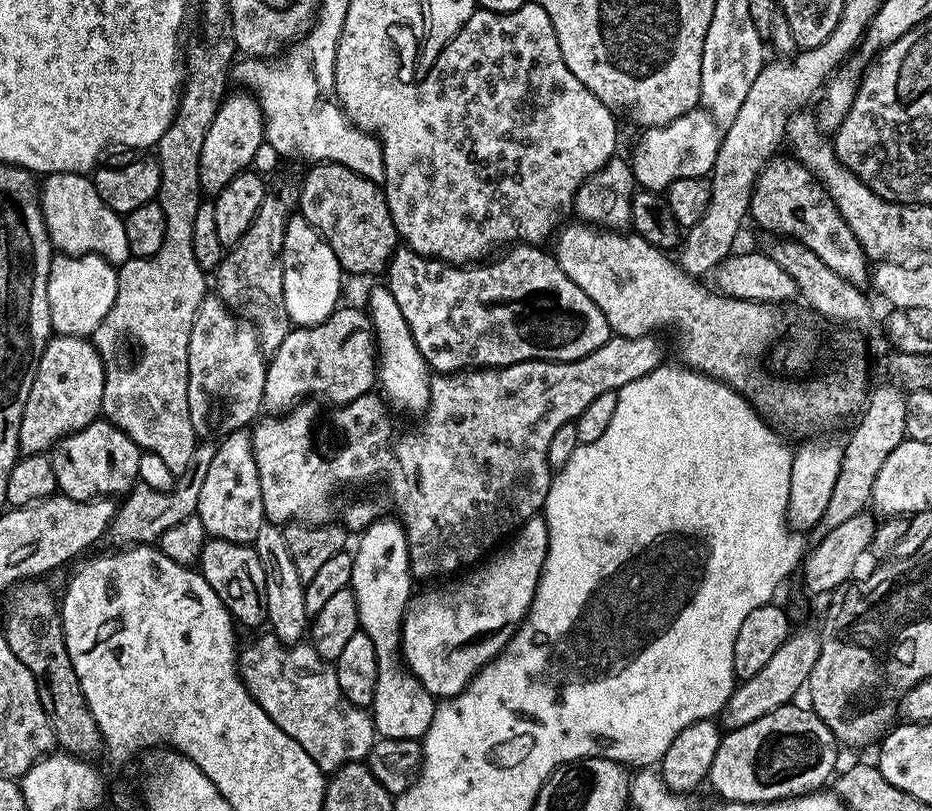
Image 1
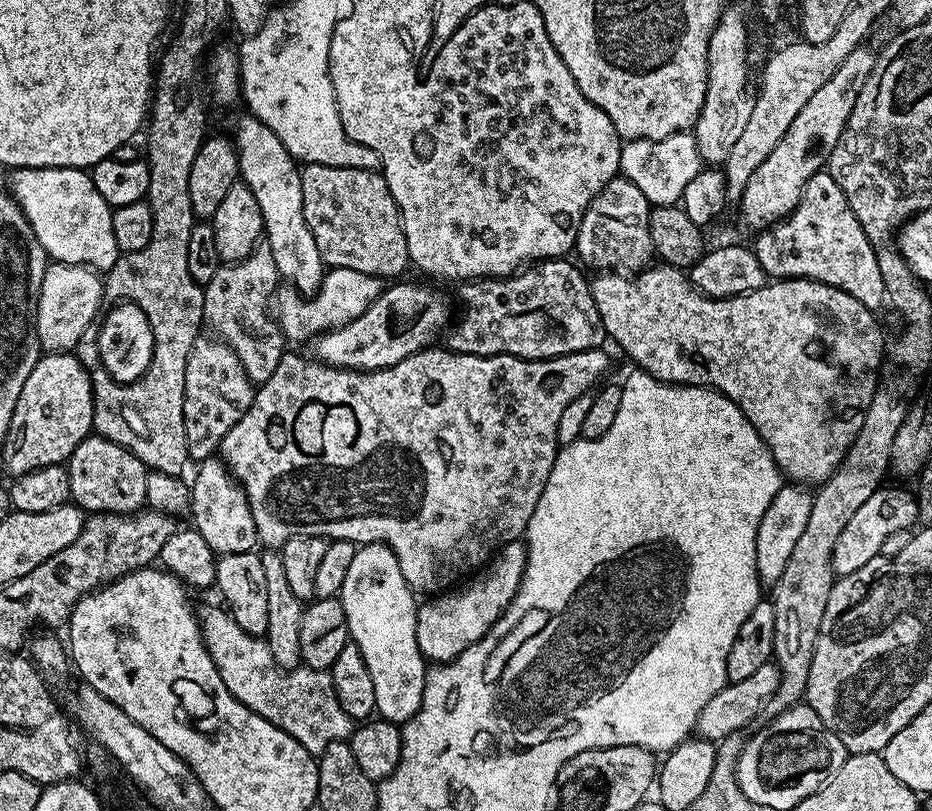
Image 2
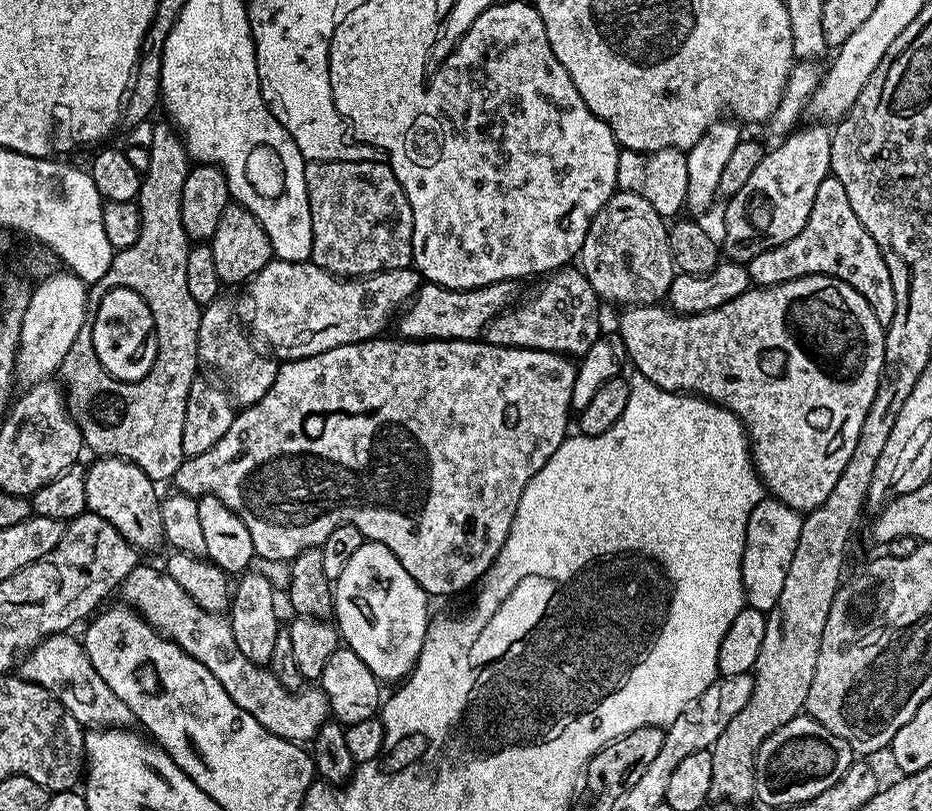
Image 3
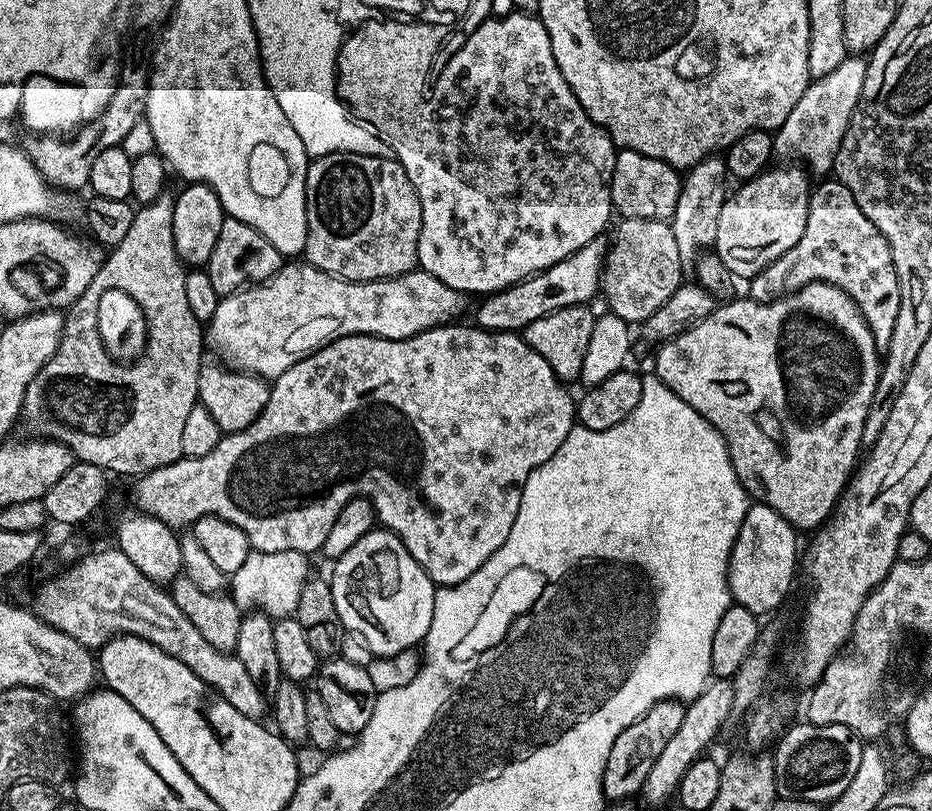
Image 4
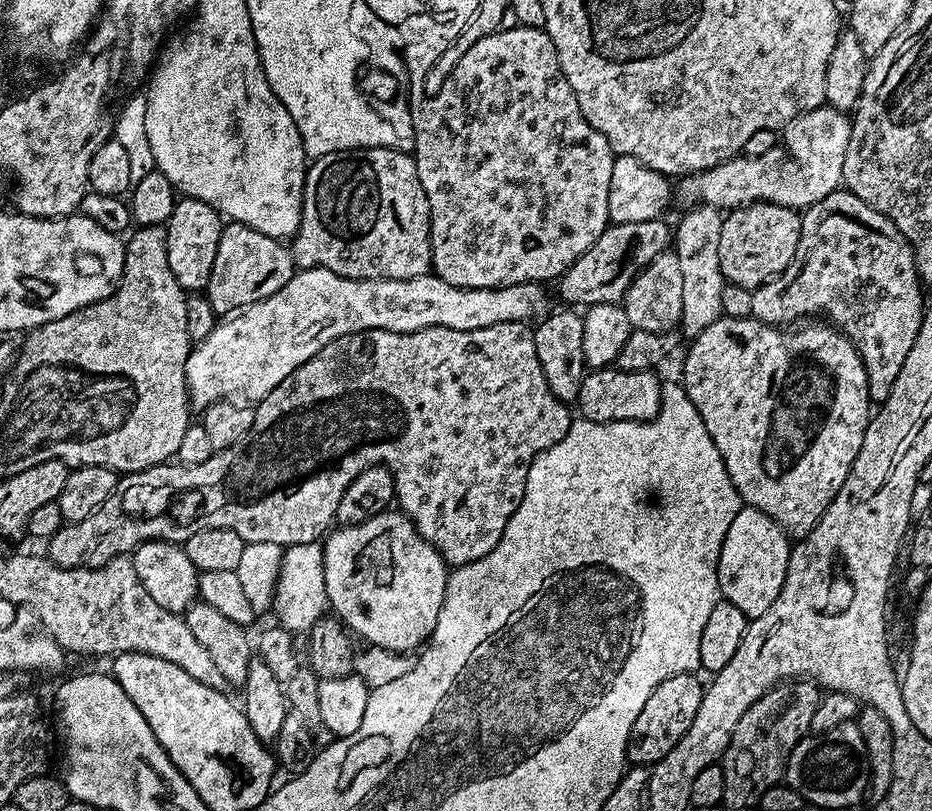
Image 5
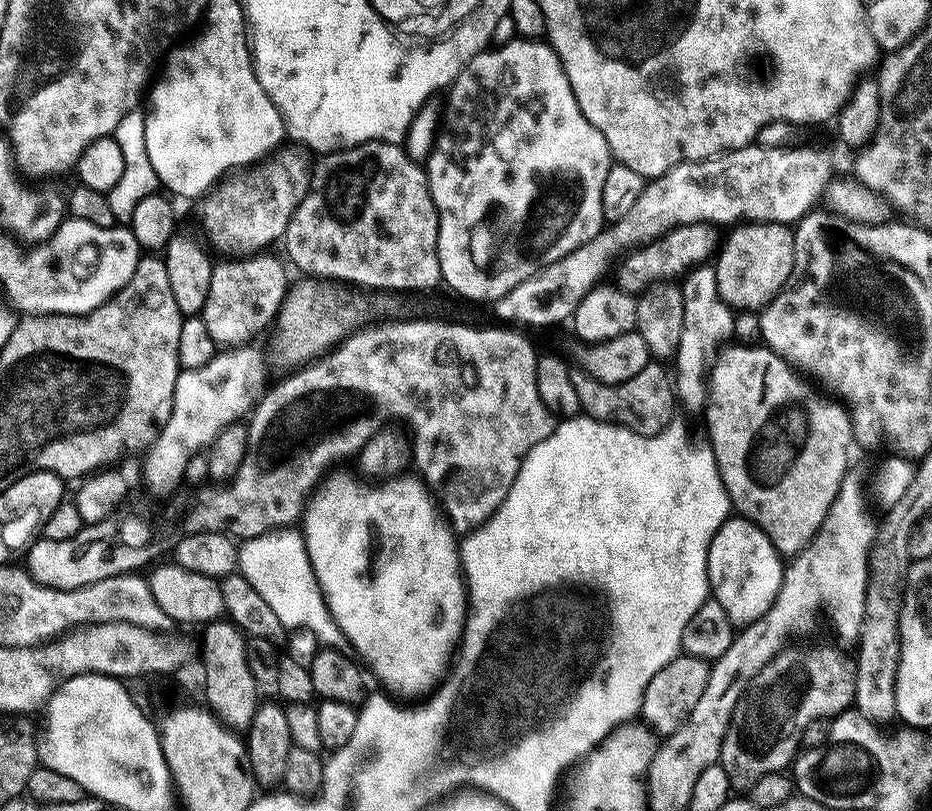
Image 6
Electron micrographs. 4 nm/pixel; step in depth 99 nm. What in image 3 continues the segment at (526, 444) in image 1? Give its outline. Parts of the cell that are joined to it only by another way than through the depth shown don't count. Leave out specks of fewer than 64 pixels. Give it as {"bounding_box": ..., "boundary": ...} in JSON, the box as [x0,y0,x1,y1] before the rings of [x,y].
{"bounding_box":[171,339,577,597],"boundary":[[[384,339],[334,346],[334,350],[326,350],[317,356],[281,363],[274,378],[274,386],[266,390],[266,394],[257,404],[241,407],[235,413],[229,430],[210,450],[192,459],[184,459],[182,466],[178,466],[178,470],[172,475],[171,483],[175,491],[185,492],[187,496],[213,496],[226,502],[226,506],[230,506],[230,510],[234,510],[234,514],[238,514],[238,518],[246,522],[246,530],[250,530],[250,538],[254,538],[254,550],[259,559],[290,562],[308,548],[319,548],[326,542],[326,538],[330,538],[333,530],[338,530],[338,526],[353,524],[358,526],[365,541],[389,548],[398,558],[398,562],[406,566],[406,574],[418,581],[429,597],[452,596],[455,592],[470,587],[472,583],[475,585],[483,581],[487,576],[510,534],[522,490],[526,490],[530,478],[534,478],[534,474],[538,474],[538,470],[546,466],[550,454],[554,454],[554,450],[558,450],[560,443],[569,435],[568,416],[572,412],[572,391],[577,365],[559,352],[507,348],[489,344],[483,339]]]}

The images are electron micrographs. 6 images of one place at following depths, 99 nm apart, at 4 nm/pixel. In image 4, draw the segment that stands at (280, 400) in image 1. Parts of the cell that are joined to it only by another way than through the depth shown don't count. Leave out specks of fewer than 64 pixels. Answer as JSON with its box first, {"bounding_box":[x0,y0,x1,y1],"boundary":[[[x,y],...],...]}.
{"bounding_box":[475,235,609,333],"boundary":[[[598,235],[590,242],[586,242],[586,246],[574,250],[574,254],[562,258],[562,262],[554,262],[554,266],[514,286],[485,295],[481,299],[484,301],[476,308],[475,327],[483,328],[485,332],[519,333],[530,322],[538,322],[538,318],[554,310],[579,304],[591,305],[591,300],[598,296],[602,288],[604,262],[609,247],[609,241],[603,235]]]}

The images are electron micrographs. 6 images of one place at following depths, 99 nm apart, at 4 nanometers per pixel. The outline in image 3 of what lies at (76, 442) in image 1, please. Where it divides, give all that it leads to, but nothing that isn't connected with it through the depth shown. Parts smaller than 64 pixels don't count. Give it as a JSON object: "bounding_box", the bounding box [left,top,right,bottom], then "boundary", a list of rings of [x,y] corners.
{"bounding_box":[86,456,165,550],"boundary":[[[101,456],[93,461],[93,464],[89,463],[86,468],[87,511],[106,518],[106,522],[110,522],[110,526],[114,526],[114,530],[118,530],[118,534],[122,534],[122,538],[126,538],[126,542],[130,542],[138,550],[163,545],[165,539],[160,509],[162,496],[161,493],[156,493],[157,485],[141,468],[134,466],[128,460],[121,460],[118,456]]]}

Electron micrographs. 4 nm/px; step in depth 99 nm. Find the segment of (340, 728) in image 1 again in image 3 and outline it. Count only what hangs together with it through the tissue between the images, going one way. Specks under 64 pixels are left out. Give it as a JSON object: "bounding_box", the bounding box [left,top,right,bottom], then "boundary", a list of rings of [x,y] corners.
{"bounding_box":[123,566,329,742],"boundary":[[[138,566],[124,580],[123,592],[125,605],[139,610],[153,628],[186,650],[190,658],[202,662],[202,666],[218,678],[222,690],[230,694],[232,701],[242,706],[246,714],[258,718],[270,734],[278,734],[278,738],[293,742],[310,742],[322,725],[329,723],[328,699],[319,687],[305,686],[299,692],[286,690],[286,686],[274,678],[271,667],[250,662],[250,658],[238,650],[231,623],[221,613],[203,608],[185,588],[168,576],[167,571]]]}

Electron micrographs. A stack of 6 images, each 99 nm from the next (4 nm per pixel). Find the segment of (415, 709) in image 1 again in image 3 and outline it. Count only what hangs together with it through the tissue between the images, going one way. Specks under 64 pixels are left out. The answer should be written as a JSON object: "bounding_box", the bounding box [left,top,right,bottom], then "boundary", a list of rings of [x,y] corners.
{"bounding_box":[334,542,430,682],"boundary":[[[365,542],[334,582],[334,623],[340,639],[381,682],[400,682],[416,666],[428,633],[430,597],[386,546]]]}

